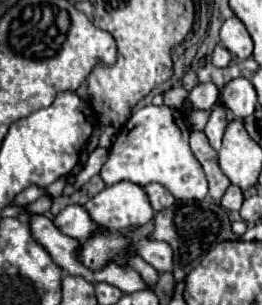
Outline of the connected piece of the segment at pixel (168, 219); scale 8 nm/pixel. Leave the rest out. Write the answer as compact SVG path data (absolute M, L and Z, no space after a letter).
M203 199L203 201L177 201L175 205L159 211L155 215L155 229L153 229L153 239L165 241L173 247L173 275L175 275L175 285L179 285L211 251L211 247L237 239L235 233L231 231L231 221L227 217L227 211L217 205L213 199Z

